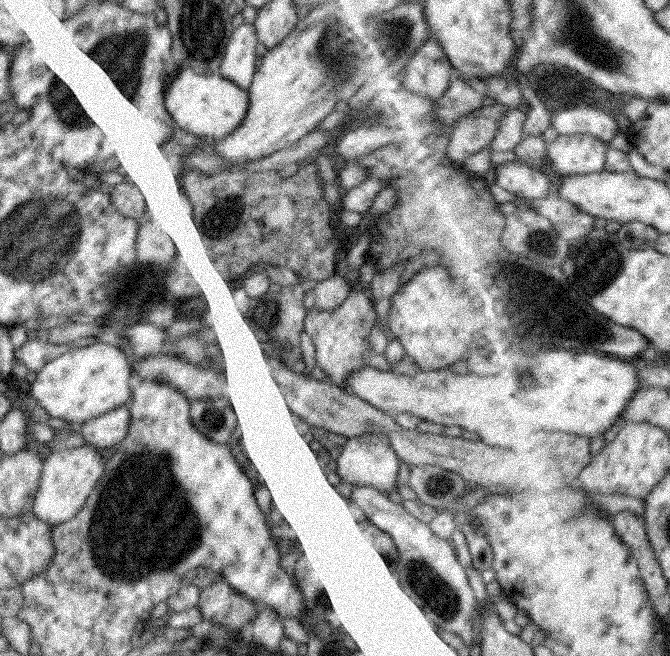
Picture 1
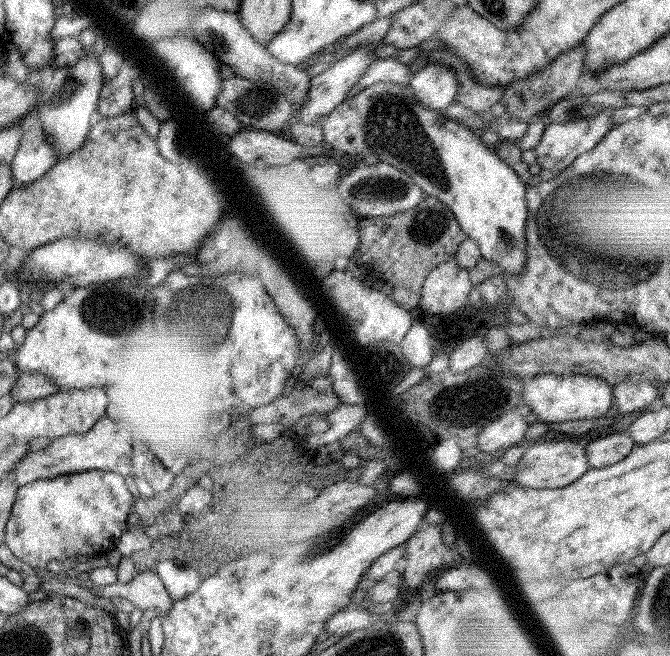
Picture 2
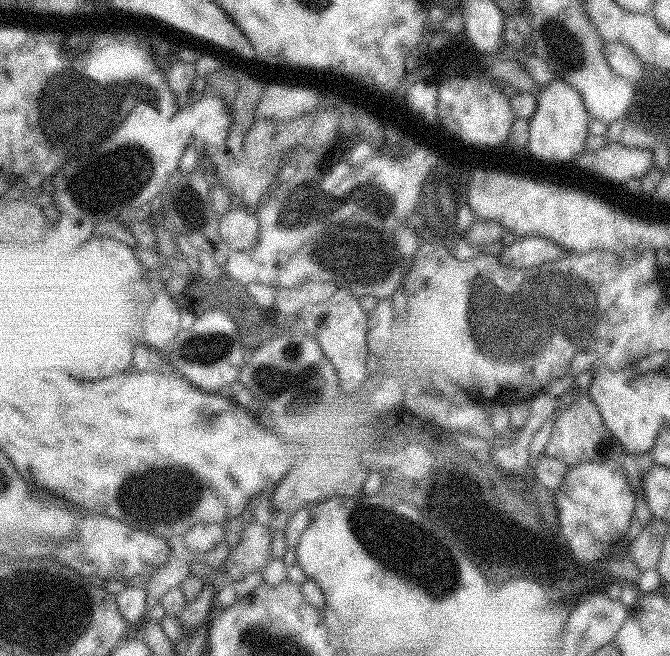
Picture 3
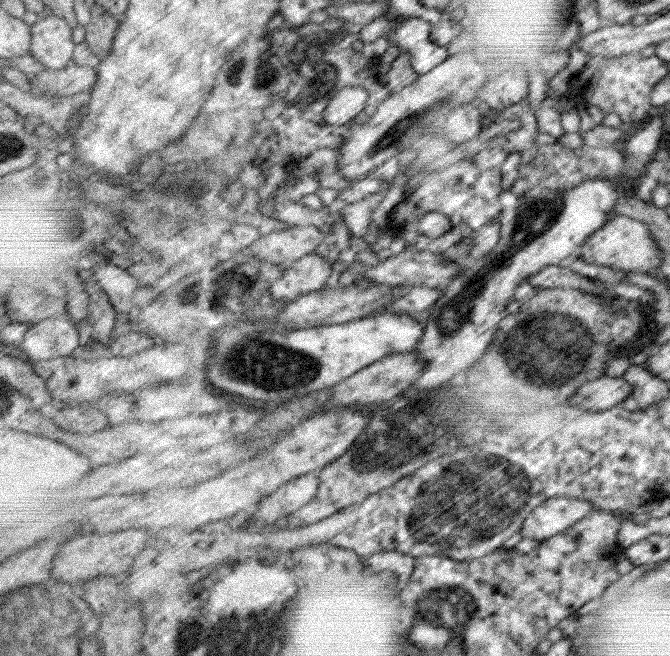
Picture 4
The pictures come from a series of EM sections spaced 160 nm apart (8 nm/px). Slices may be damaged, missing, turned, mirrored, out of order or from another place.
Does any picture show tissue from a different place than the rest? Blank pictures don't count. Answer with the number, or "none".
4

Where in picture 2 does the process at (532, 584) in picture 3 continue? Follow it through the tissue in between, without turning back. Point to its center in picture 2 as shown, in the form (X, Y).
(148, 592)

